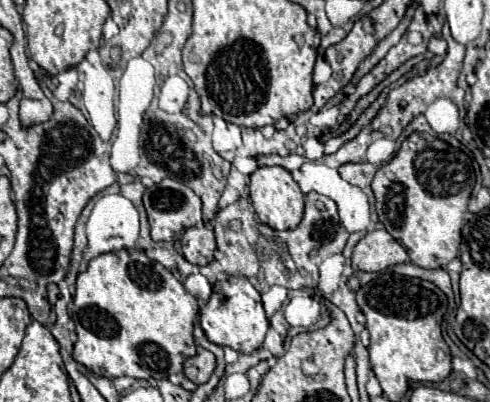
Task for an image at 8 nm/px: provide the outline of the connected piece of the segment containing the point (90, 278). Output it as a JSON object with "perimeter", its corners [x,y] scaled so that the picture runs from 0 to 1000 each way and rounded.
{"perimeter":[[[288,617],[198,637],[182,652],[182,667],[157,687],[157,731],[149,741],[145,791],[157,806],[161,846],[153,851],[149,891],[190,930],[214,940],[345,940],[349,930],[373,925],[373,900],[398,886],[394,811],[402,776],[402,746],[378,726],[373,706],[353,687],[353,677],[308,647]]]}

